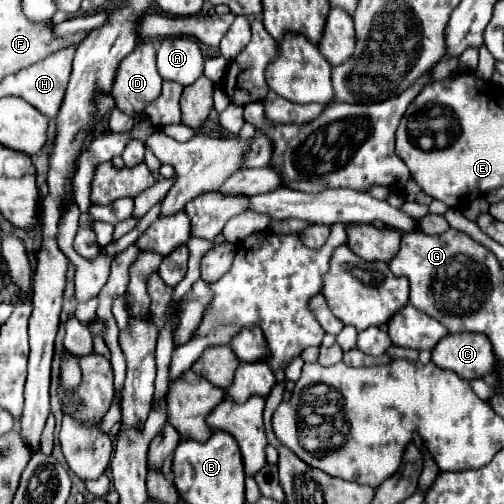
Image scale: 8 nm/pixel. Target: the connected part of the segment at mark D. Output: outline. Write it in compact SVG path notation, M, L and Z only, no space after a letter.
M151 40L137 42L137 48L117 68L111 92L115 106L131 116L141 114L145 104L159 96L161 82L163 78L155 68L155 44Z

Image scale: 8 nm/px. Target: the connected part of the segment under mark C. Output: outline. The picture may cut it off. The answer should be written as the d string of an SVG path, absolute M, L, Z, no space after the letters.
M449 334L431 352L431 362L453 370L463 380L483 378L495 366L495 354L483 334Z

